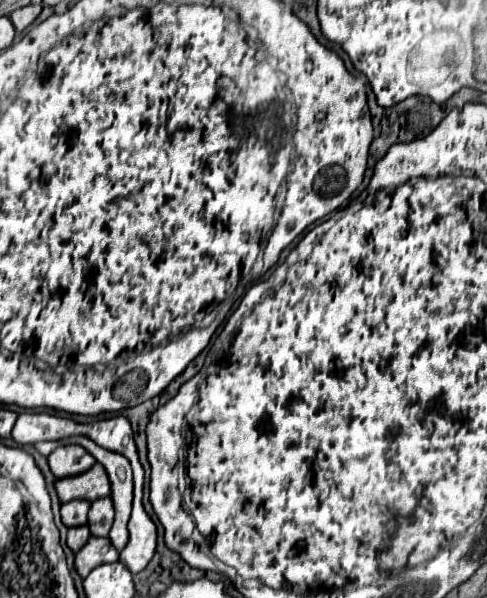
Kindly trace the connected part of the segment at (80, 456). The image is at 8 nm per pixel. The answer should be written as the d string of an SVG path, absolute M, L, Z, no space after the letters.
M68 444L68 446L60 446L56 448L50 456L48 456L48 464L50 470L56 478L66 478L66 476L76 476L84 470L88 470L96 460L92 458L92 454L88 454L82 446L76 444Z

